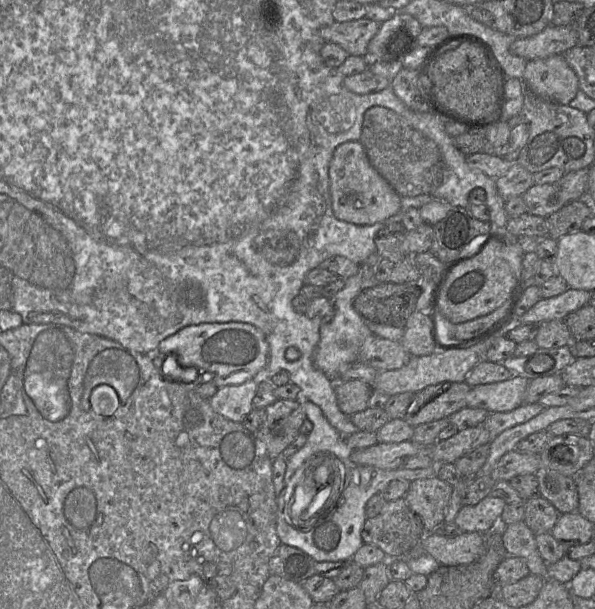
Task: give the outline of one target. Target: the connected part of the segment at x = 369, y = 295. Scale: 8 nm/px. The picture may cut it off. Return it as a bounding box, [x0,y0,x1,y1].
[353,283,419,329]

